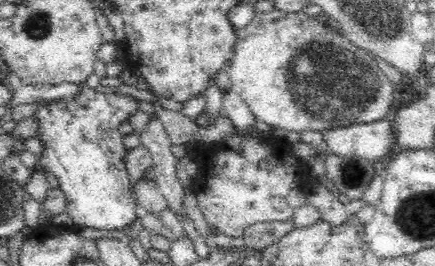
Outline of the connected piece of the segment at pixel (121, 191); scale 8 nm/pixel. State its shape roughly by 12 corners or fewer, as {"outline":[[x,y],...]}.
{"outline":[[127,94],[38,100],[33,117],[73,224],[138,224],[119,126]]}

